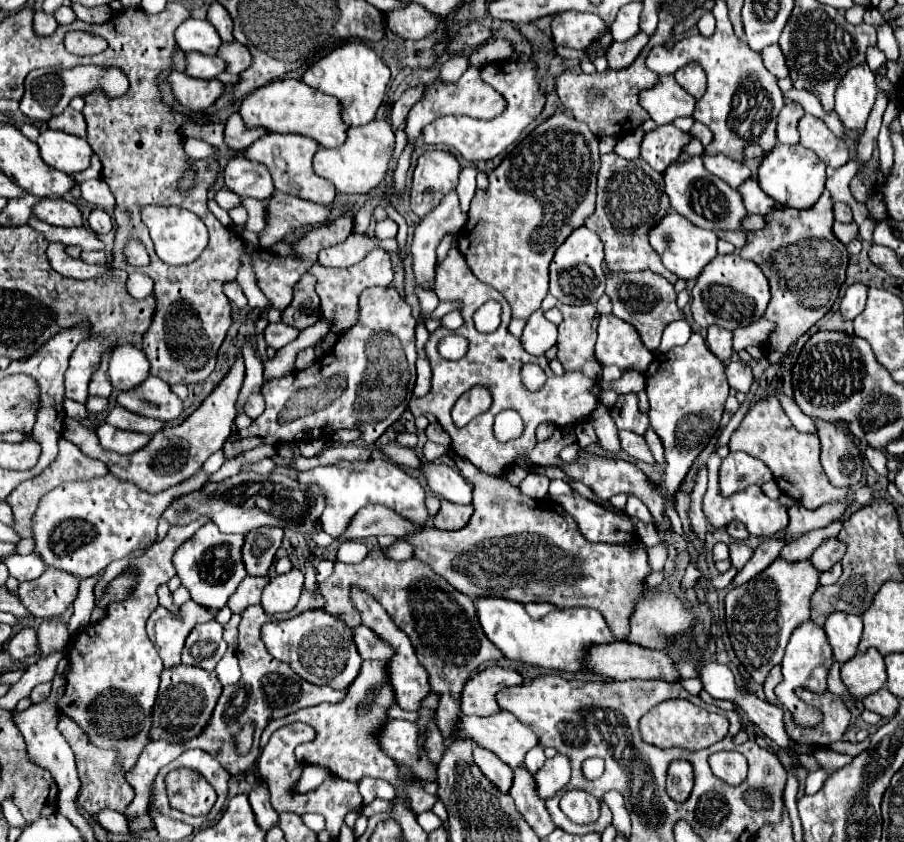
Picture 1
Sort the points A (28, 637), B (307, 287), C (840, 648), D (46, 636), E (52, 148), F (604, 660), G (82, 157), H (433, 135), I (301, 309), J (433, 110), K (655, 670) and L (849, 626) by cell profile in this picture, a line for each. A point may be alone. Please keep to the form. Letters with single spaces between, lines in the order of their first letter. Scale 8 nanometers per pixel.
A
B I
C L
D
E G
F K
H
J

